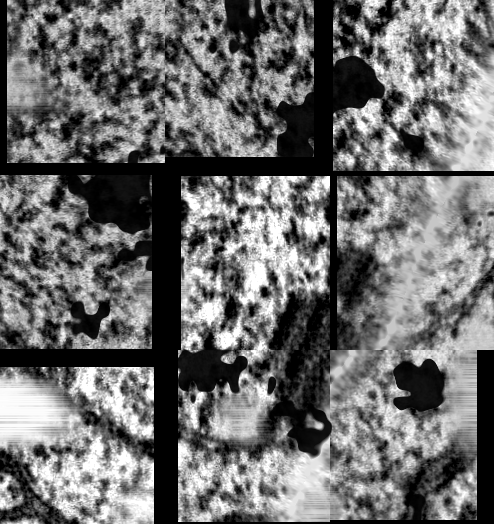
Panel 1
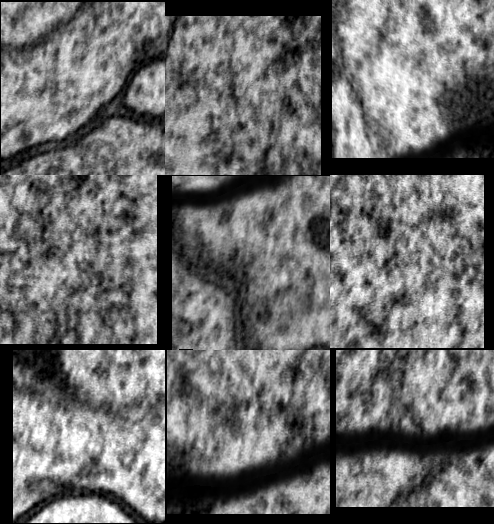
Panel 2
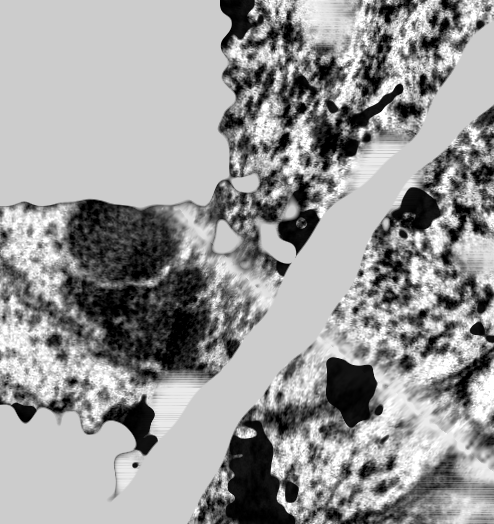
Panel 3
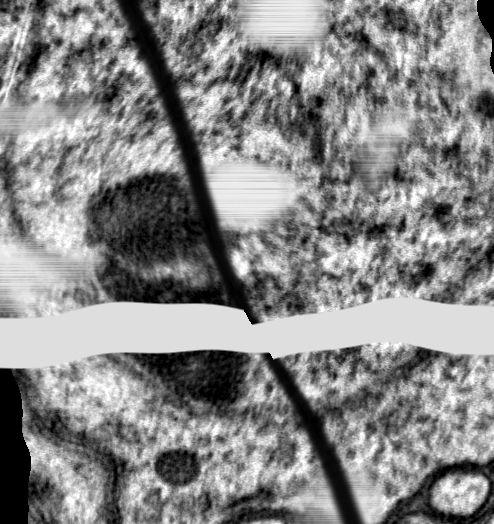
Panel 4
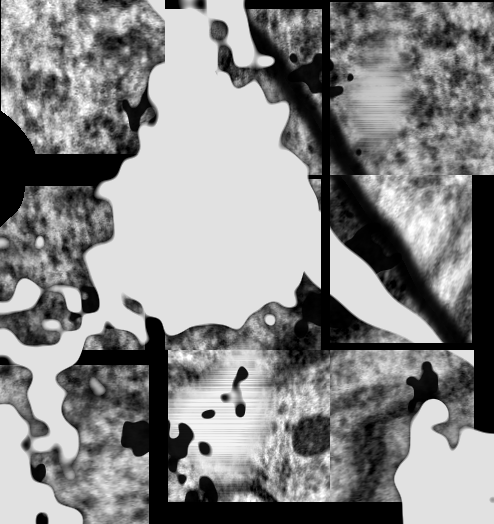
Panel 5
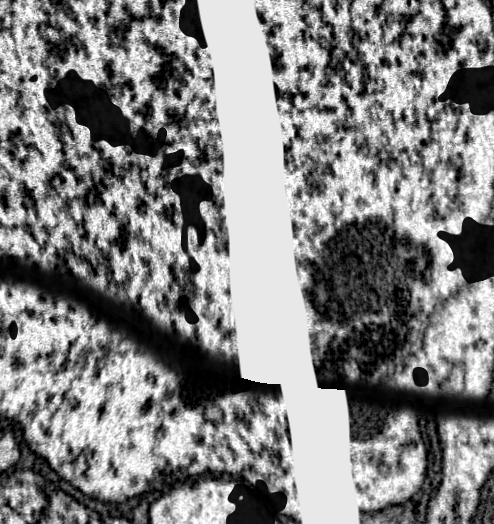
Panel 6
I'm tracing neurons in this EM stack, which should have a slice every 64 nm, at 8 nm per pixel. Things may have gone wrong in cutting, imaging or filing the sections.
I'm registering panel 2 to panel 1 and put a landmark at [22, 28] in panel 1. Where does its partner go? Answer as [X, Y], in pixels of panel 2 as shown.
[121, 203]

